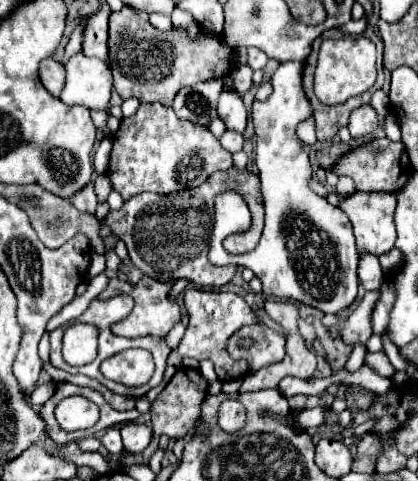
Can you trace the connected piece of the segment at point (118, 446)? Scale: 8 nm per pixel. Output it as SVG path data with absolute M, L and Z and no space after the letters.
M109 428L107 434L101 438L101 444L103 444L111 454L119 454L119 452L123 450L121 436L119 436L119 428Z

